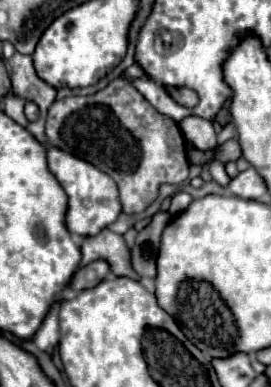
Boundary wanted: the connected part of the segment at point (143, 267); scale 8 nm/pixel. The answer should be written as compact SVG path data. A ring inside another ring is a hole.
M158 211L152 221L138 233L136 245L132 247L132 265L140 277L156 275L156 255L160 247L160 235L172 215L168 211Z

